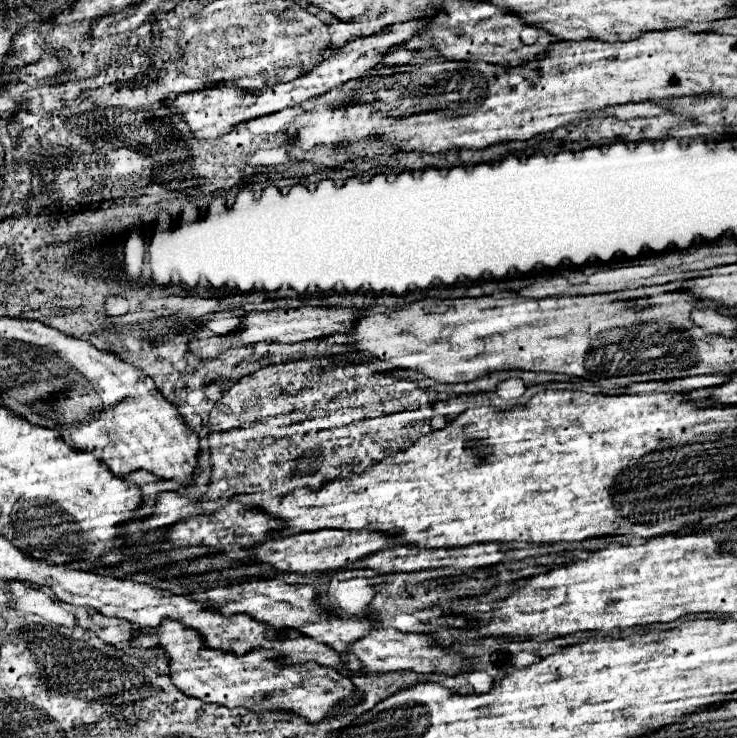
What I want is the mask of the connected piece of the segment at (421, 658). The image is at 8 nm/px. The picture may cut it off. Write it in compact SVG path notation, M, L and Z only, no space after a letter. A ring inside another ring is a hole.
M393 628L371 630L367 636L353 642L349 646L349 652L359 658L363 674L379 674L379 672L391 672L391 670L457 674L463 668L469 670L469 664L459 654L447 654L427 634L407 634L407 632L393 630Z

